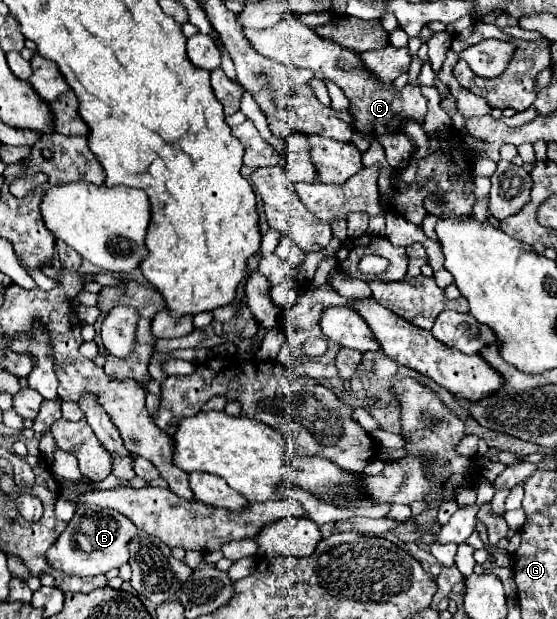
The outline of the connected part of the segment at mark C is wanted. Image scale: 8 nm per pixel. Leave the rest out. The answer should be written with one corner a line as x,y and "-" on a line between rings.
285,18
273,28
265,28
265,30
243,28
243,32
247,40
253,44
253,48
261,52
265,58
277,60
281,64
291,64
297,68
309,68
321,78
333,80
345,92
349,100
349,114
353,118
353,128
361,136
379,138
385,134
393,134
401,130
409,118
423,126
427,114
427,100
421,94
421,86
407,84
397,94
395,84
389,86
381,84
381,80
377,80
377,76
373,76
373,72
365,68
359,52
333,44
333,40
325,40
323,36
315,34
313,28
305,26
301,20

